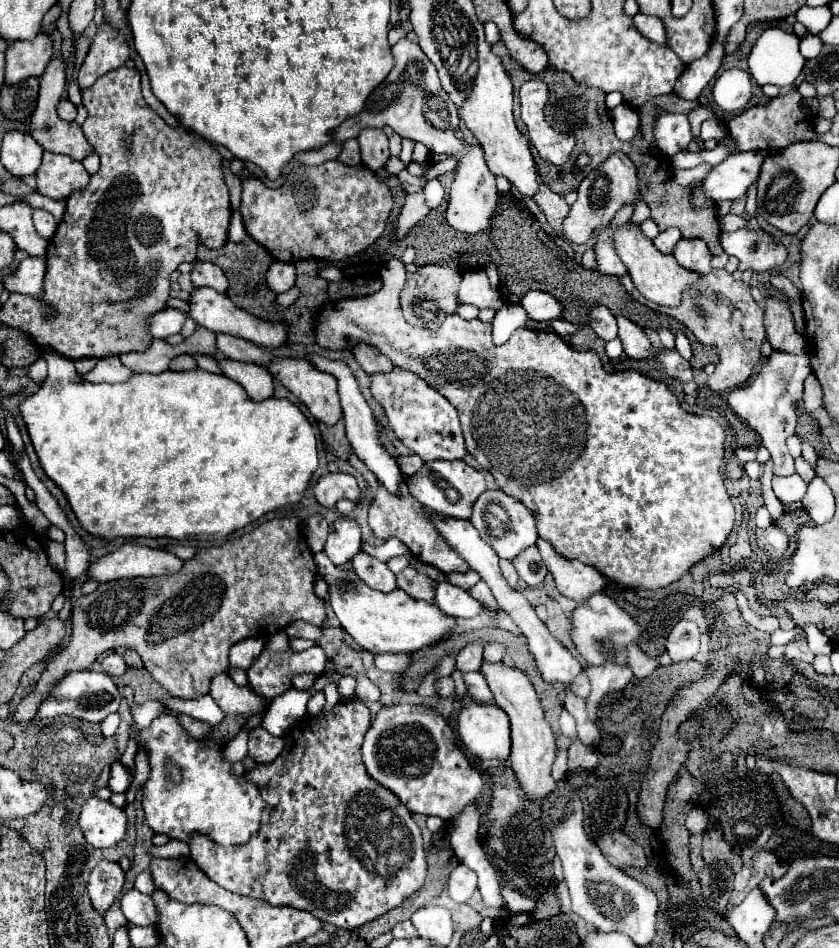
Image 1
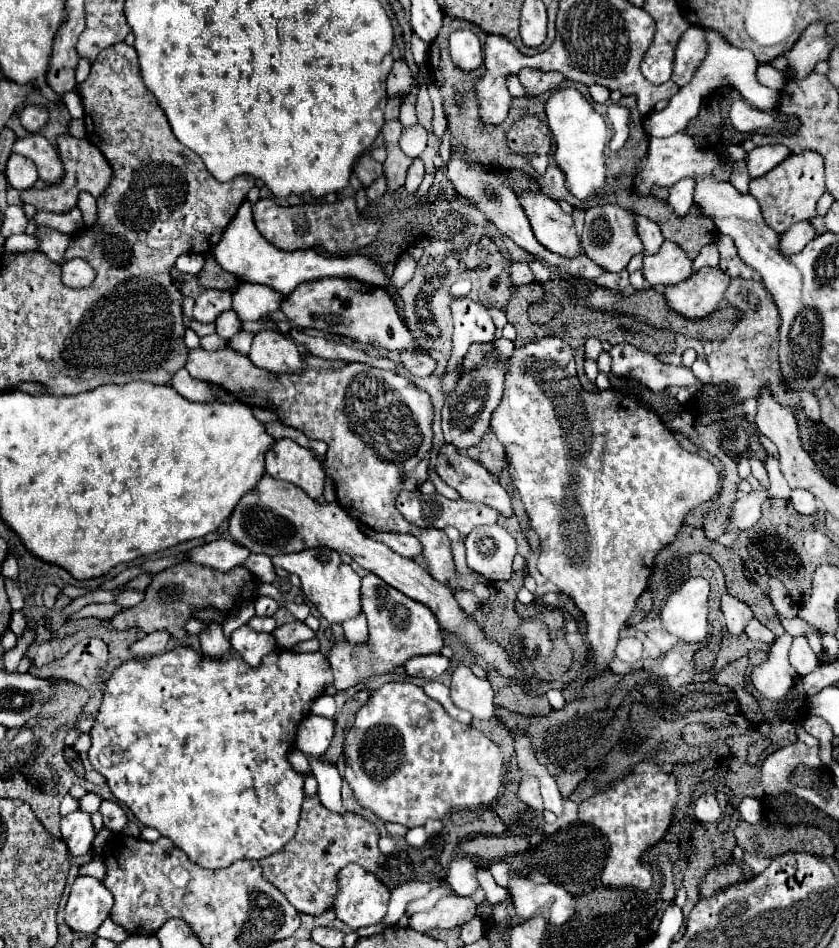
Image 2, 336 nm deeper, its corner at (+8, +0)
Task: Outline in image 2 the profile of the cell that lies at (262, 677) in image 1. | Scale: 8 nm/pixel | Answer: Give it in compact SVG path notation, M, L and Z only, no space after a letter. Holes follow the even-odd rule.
M243 625L231 635L231 647L243 657L247 665L257 669L263 657L277 649L277 641L271 633L255 633Z

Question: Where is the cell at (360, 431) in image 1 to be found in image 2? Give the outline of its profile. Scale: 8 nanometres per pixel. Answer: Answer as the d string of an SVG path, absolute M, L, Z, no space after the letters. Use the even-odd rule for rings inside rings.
M229 309L217 317L215 325L217 325L217 335L221 339L231 339L241 329L241 319L235 317L233 309Z

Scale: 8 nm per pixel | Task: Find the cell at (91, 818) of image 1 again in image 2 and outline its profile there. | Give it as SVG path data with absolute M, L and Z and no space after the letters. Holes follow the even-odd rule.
M85 811L69 813L61 819L61 839L67 843L73 855L85 855L91 851L95 839L95 827L91 823L91 815Z

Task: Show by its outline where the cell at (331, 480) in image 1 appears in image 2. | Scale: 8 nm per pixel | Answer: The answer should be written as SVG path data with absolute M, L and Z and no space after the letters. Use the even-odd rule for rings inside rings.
M279 439L267 453L267 475L279 481L301 487L311 499L319 499L323 493L323 469L311 449L299 447L291 439Z

